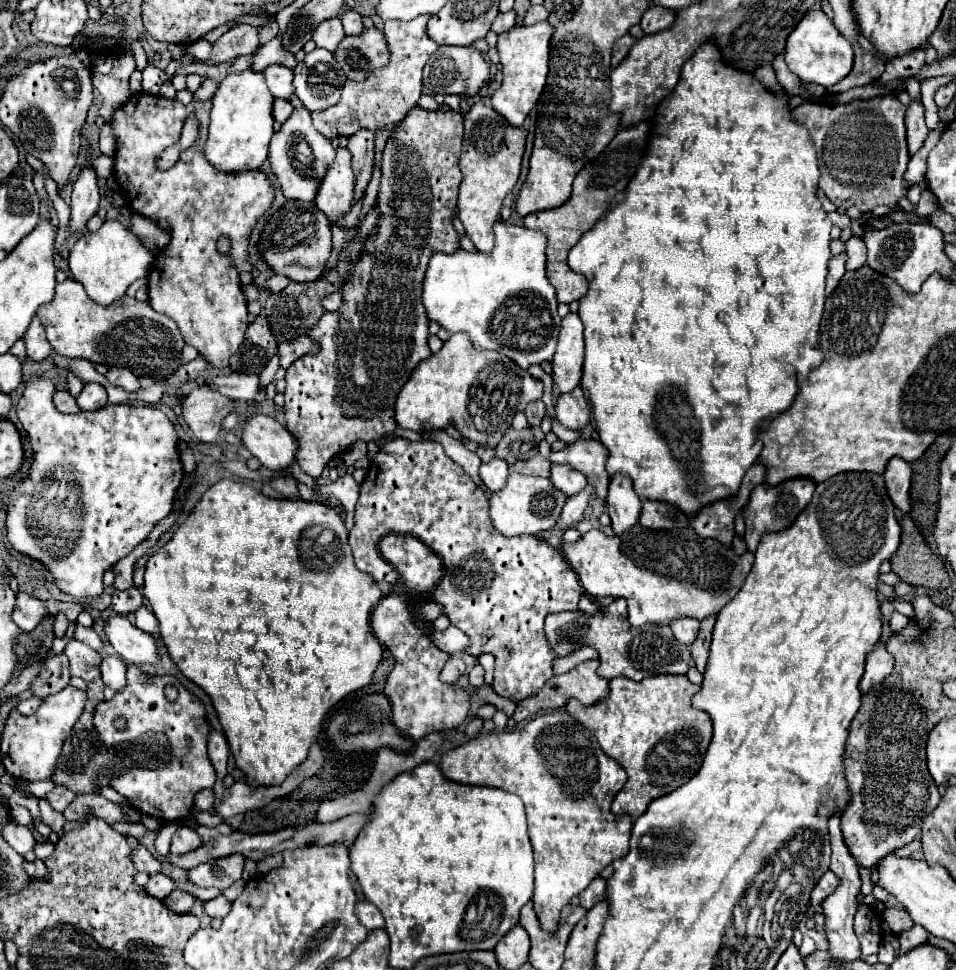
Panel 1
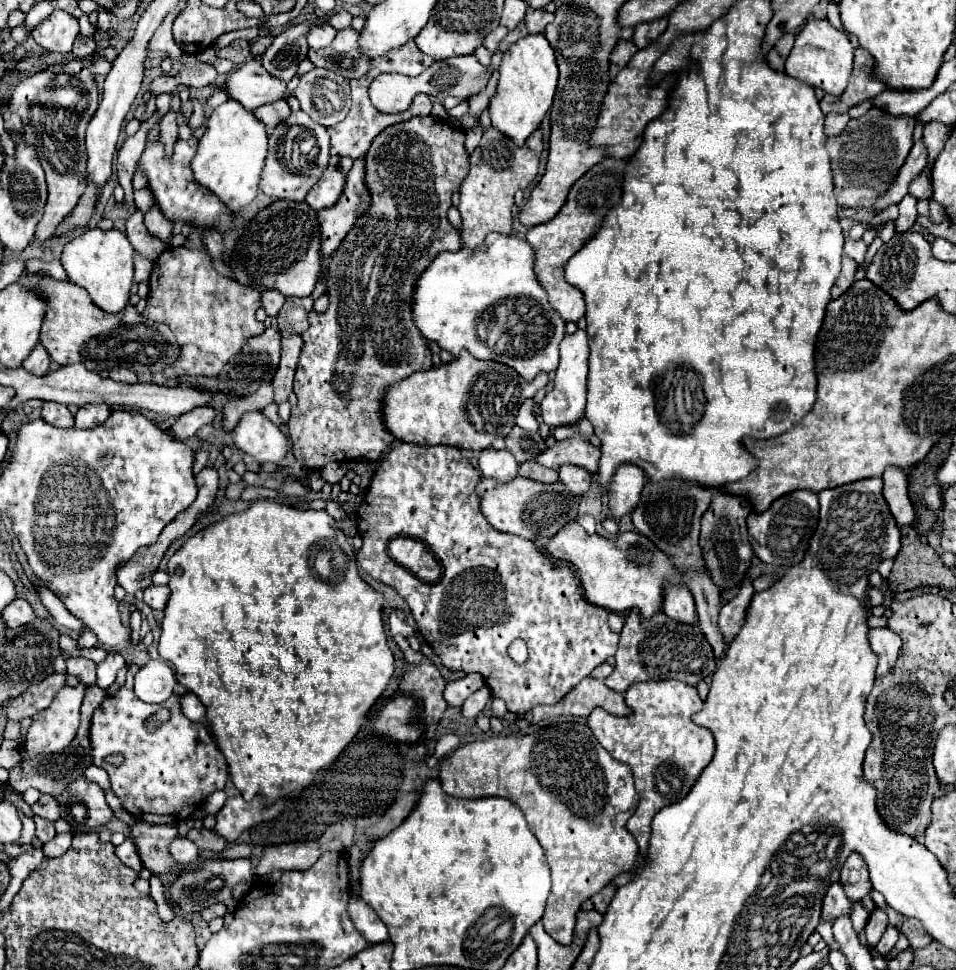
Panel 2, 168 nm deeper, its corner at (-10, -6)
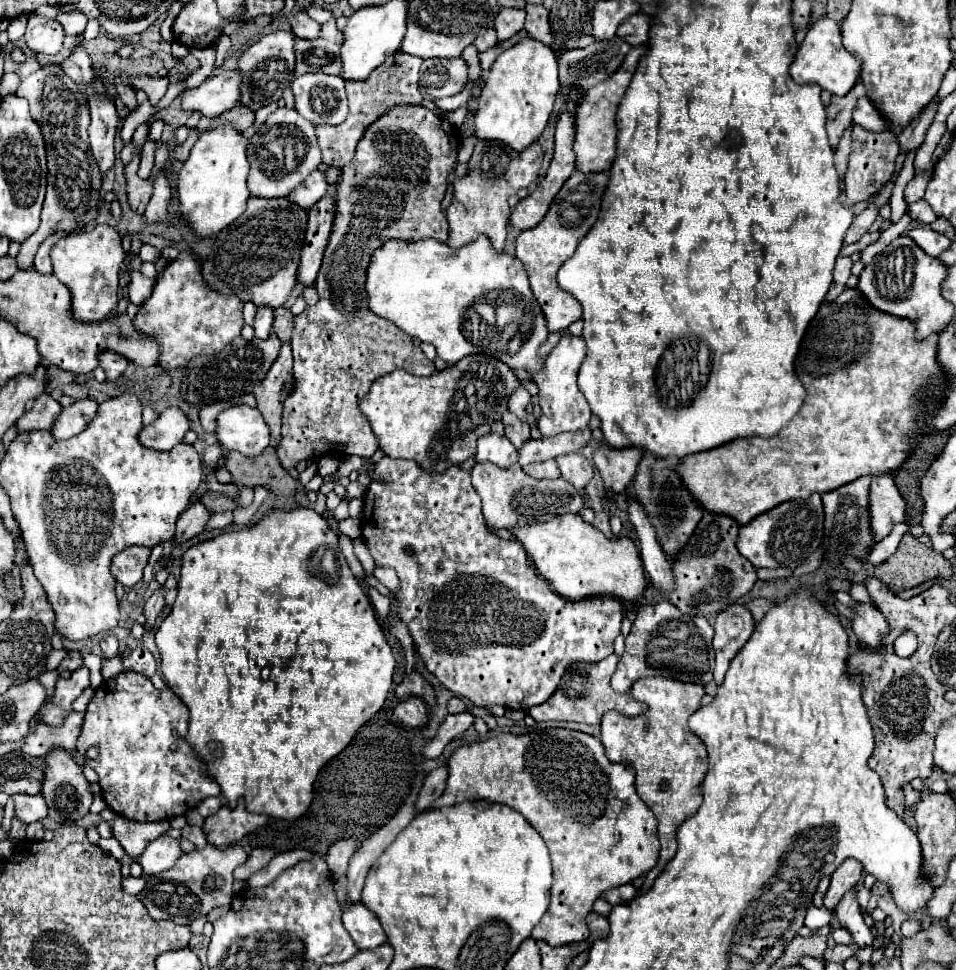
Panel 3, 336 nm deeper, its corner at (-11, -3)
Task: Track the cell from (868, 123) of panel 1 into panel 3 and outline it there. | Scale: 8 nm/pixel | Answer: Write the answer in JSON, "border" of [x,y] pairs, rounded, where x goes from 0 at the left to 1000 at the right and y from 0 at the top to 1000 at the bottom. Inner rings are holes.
{"border":[[[893,129],[891,133],[891,149],[893,156],[889,156],[885,176],[885,205],[889,209],[900,209],[912,203],[916,195],[921,195],[921,191],[925,191],[925,187],[929,187],[929,182],[935,178],[935,168],[941,158],[941,149],[933,135],[912,137],[908,133],[902,133],[900,129]]]}

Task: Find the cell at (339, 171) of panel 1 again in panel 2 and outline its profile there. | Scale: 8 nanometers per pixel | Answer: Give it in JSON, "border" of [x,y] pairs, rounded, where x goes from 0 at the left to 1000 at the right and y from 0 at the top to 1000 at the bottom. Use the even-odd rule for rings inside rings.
{"border":[[[344,171],[336,184],[327,190],[325,198],[319,202],[319,208],[334,216],[334,214],[344,214],[353,208],[353,204],[357,202],[359,198],[359,192],[361,192],[361,181],[357,179],[355,173],[350,171]]]}

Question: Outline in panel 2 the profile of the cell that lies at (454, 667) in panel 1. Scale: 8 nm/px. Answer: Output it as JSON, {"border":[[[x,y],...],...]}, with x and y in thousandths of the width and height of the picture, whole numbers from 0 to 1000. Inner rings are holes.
{"border":[[[488,695],[486,699],[468,705],[465,722],[470,728],[482,728],[488,722],[488,718],[499,713],[499,709],[503,709],[503,707],[505,707],[503,695]]]}

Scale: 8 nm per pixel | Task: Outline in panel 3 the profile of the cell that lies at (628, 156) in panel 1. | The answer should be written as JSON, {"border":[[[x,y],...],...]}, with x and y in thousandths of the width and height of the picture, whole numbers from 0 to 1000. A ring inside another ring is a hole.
{"border":[[[600,176],[596,185],[590,189],[590,193],[586,195],[586,199],[579,203],[571,224],[561,234],[546,238],[540,246],[540,265],[548,271],[552,279],[556,302],[563,308],[565,316],[569,319],[569,325],[573,327],[575,341],[592,341],[600,331],[609,327],[607,310],[598,306],[594,300],[586,298],[582,290],[582,281],[586,273],[600,263],[607,246],[623,230],[636,187],[638,187],[638,180],[634,176],[628,176],[628,178]]]}

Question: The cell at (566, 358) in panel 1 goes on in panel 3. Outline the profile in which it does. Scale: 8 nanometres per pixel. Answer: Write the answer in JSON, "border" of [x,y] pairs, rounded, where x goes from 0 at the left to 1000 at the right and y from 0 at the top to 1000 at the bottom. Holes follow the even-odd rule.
{"border":[[[590,343],[586,354],[573,366],[573,376],[569,378],[569,382],[556,387],[556,391],[565,399],[563,411],[565,411],[567,428],[563,432],[563,442],[567,444],[569,451],[579,451],[579,448],[590,446],[590,444],[605,444],[605,442],[615,440],[615,434],[617,434],[619,426],[615,422],[613,409],[607,405],[605,395],[603,395],[605,380],[607,380],[611,368],[613,368],[611,349],[609,347],[600,347],[596,343]]]}

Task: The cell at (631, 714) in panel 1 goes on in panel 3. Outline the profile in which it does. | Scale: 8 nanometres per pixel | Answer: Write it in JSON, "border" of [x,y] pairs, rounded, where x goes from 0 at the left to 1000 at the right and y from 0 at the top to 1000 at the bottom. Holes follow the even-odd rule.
{"border":[[[678,698],[678,700],[667,700],[661,710],[659,716],[665,723],[674,723],[678,727],[678,733],[667,737],[667,739],[653,739],[651,735],[642,735],[636,733],[630,739],[628,745],[628,764],[634,770],[634,778],[640,787],[655,787],[659,791],[663,791],[665,795],[665,815],[669,820],[669,824],[684,836],[686,844],[688,844],[688,865],[690,865],[690,881],[688,881],[688,890],[684,892],[684,896],[680,896],[674,904],[674,914],[669,916],[676,919],[682,914],[684,906],[692,900],[692,896],[697,894],[697,890],[701,888],[701,884],[707,879],[707,855],[713,846],[726,842],[728,834],[734,828],[734,821],[730,811],[732,805],[736,803],[736,797],[741,793],[741,774],[738,768],[732,764],[732,760],[728,760],[722,749],[720,749],[720,739],[732,729],[732,721],[736,719],[736,708],[730,704],[715,704],[715,702],[707,702],[707,700],[692,700],[692,698]]]}

